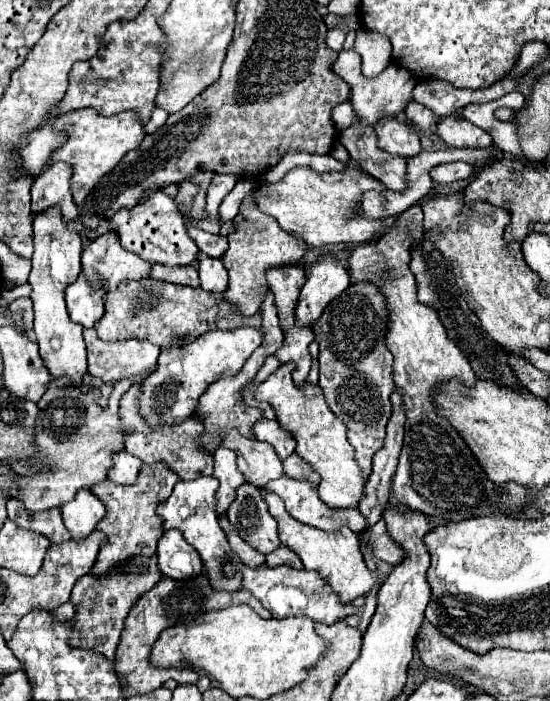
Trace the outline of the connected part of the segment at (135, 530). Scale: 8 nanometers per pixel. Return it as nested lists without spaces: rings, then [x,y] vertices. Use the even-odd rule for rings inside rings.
[[[143,462],[135,484],[119,486],[119,484],[113,484],[111,480],[103,480],[91,488],[91,492],[95,496],[99,496],[99,500],[107,508],[105,518],[97,524],[97,528],[101,532],[105,532],[109,538],[101,546],[101,552],[97,556],[95,566],[91,568],[91,574],[97,574],[97,576],[107,574],[111,568],[117,566],[117,562],[123,562],[135,554],[145,554],[145,556],[155,554],[157,540],[165,532],[163,518],[157,516],[157,506],[171,494],[173,486],[177,482],[179,482],[179,476],[175,476],[175,472],[171,472],[167,466],[163,466],[163,462],[155,462],[155,464]]]

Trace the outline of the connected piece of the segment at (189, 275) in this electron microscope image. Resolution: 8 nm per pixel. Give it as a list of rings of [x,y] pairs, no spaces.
[[[153,264],[151,274],[153,280],[165,280],[171,284],[185,284],[185,286],[199,286],[199,276],[193,266],[163,266]]]

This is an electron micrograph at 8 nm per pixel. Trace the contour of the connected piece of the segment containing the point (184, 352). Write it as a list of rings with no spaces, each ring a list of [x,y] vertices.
[[[241,326],[235,330],[213,330],[199,336],[195,342],[185,346],[167,346],[161,348],[157,370],[143,384],[141,394],[141,410],[147,422],[181,422],[191,416],[197,406],[201,394],[207,390],[211,382],[223,376],[237,374],[245,360],[257,350],[263,342],[263,328]]]

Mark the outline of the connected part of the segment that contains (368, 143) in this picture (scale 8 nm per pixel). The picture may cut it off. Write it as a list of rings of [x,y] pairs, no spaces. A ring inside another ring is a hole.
[[[355,120],[347,130],[341,132],[341,144],[367,174],[383,182],[389,190],[405,192],[409,188],[407,160],[379,150],[377,136],[371,128],[359,126]]]

